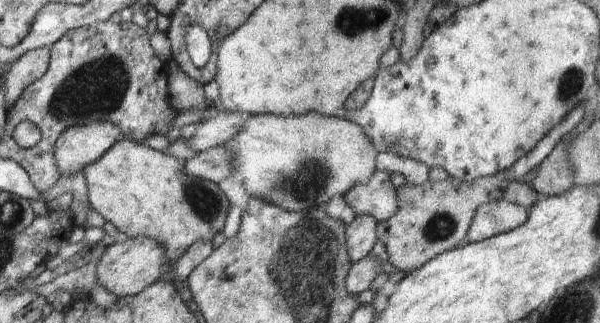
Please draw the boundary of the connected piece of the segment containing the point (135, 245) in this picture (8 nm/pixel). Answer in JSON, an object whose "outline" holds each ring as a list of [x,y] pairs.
{"outline":[[[147,236],[119,237],[107,242],[97,264],[97,284],[103,284],[116,297],[134,296],[155,283],[165,265],[165,244]]]}

